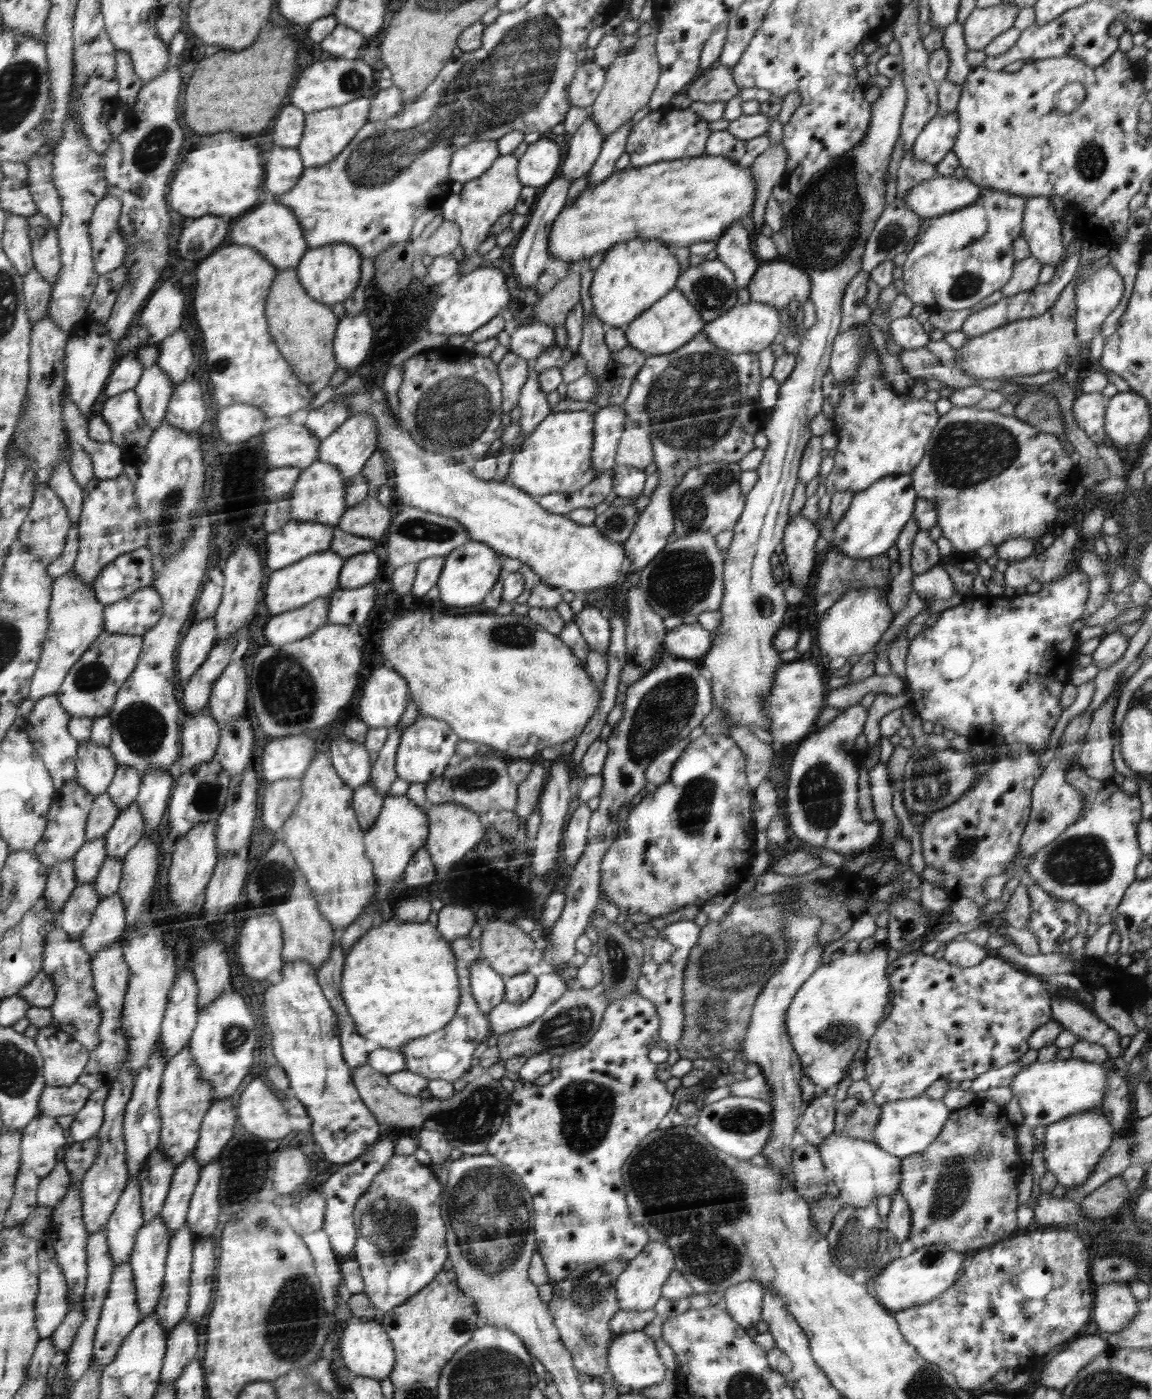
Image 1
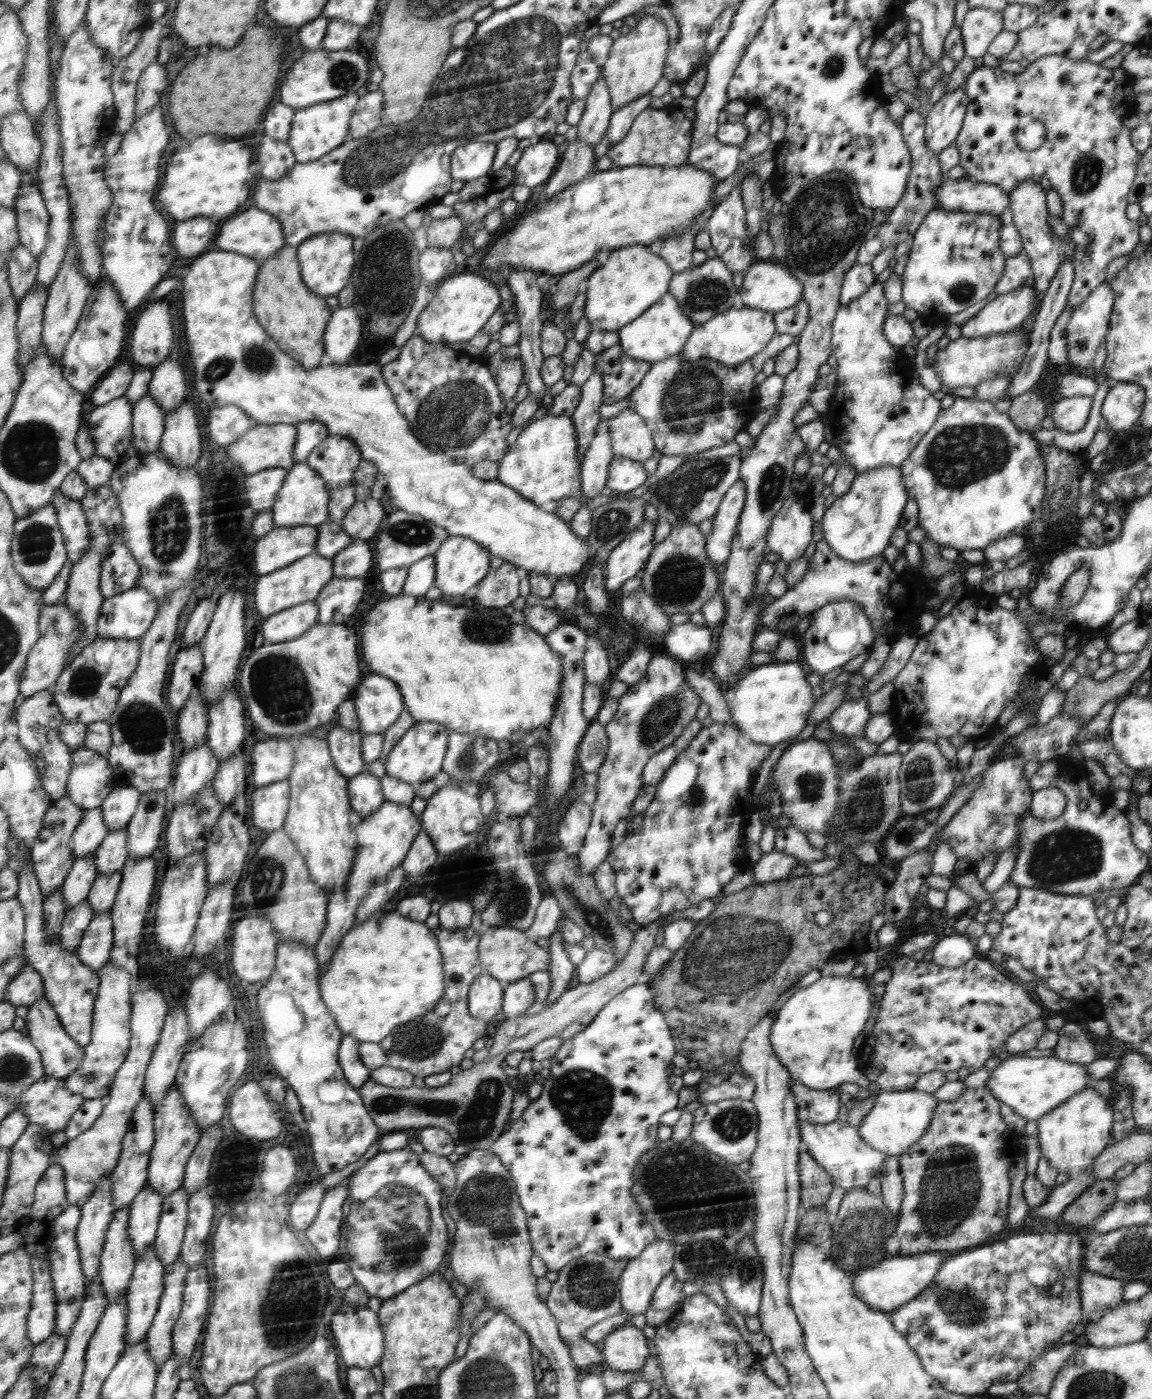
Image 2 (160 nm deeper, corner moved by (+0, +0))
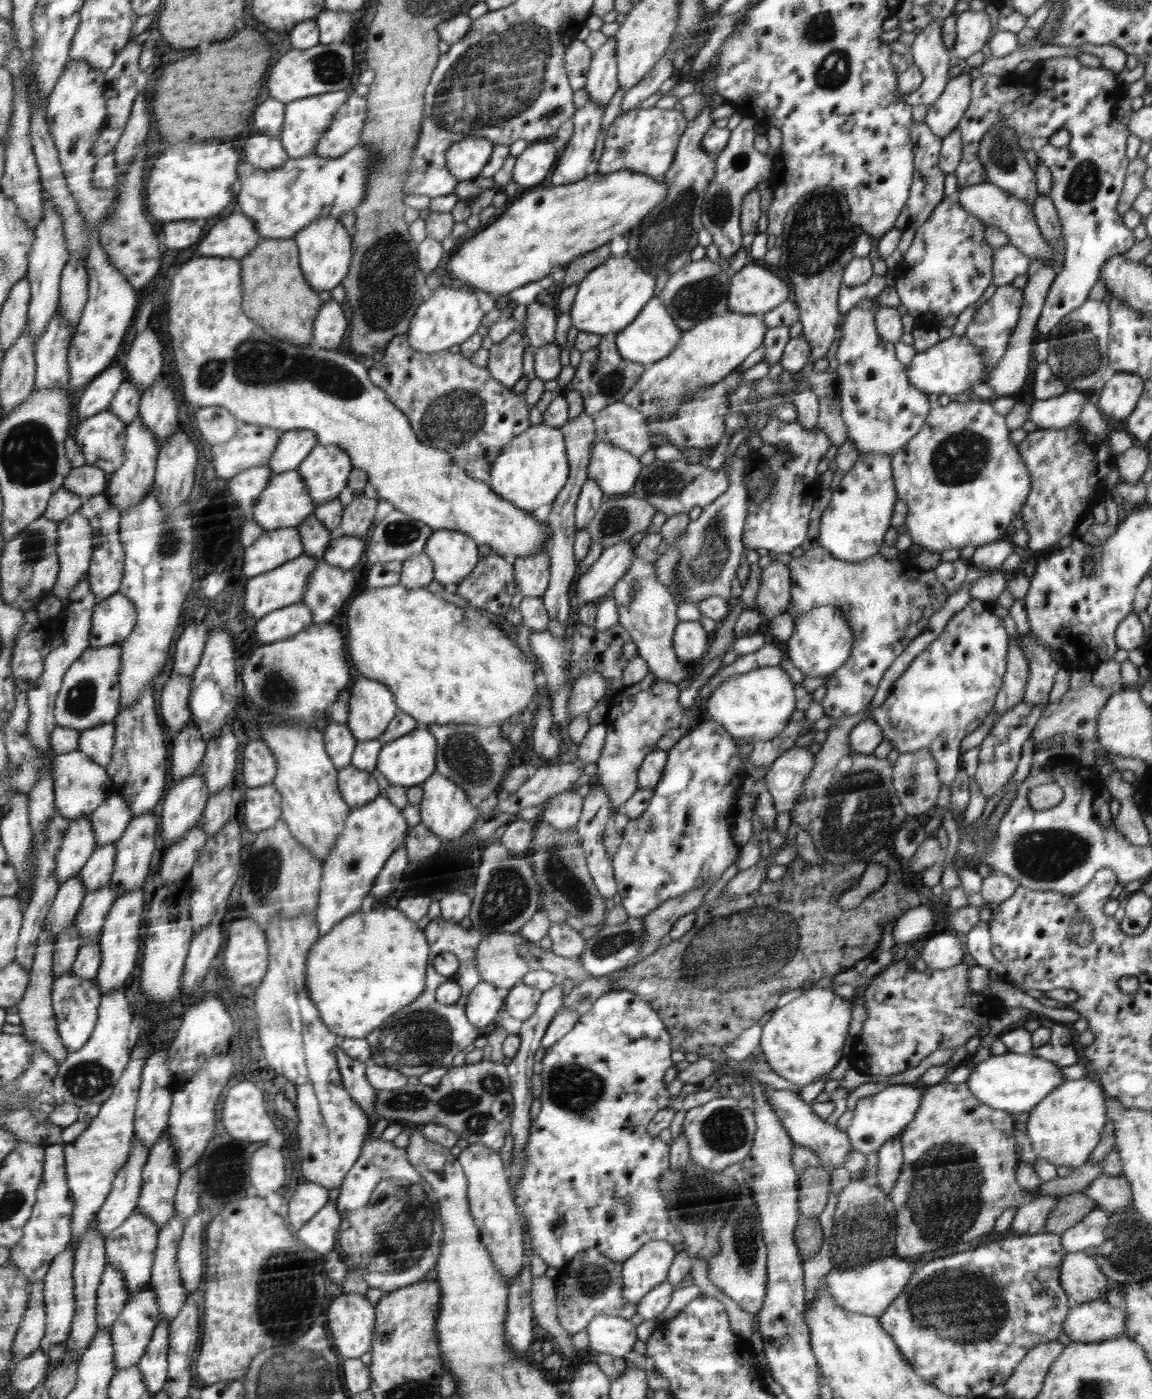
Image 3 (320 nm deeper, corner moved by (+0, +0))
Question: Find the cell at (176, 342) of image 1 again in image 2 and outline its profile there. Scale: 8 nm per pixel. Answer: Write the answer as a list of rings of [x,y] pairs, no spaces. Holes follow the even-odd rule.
[[[166,357],[153,371],[153,378],[148,383],[148,393],[157,398],[165,414],[172,413],[182,405],[186,396],[186,376],[180,360]]]

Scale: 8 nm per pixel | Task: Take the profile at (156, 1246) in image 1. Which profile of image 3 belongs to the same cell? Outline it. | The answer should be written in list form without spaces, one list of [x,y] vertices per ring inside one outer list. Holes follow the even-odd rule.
[[[146,1288],[137,1297],[133,1297],[126,1302],[125,1309],[121,1311],[120,1317],[112,1326],[113,1342],[116,1350],[115,1362],[117,1370],[138,1367],[145,1351],[149,1347],[149,1342],[153,1338],[154,1330],[160,1324],[161,1314],[158,1295],[154,1288]]]

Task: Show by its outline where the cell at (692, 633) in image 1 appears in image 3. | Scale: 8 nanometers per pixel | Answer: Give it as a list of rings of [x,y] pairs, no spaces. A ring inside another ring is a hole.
[[[679,621],[673,647],[682,663],[692,665],[701,660],[708,650],[708,634],[700,626],[700,621]]]

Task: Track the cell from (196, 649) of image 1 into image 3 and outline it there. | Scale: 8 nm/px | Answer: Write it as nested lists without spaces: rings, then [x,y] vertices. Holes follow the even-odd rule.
[[[172,671],[160,698],[160,710],[166,728],[175,738],[191,720],[189,698],[192,694],[191,676],[183,676]]]

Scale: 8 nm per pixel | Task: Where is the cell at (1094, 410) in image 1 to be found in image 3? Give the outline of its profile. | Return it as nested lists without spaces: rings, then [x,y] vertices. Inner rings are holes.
[[[1068,391],[1060,397],[1036,400],[1028,415],[1038,429],[1065,429],[1079,424],[1082,408],[1088,404],[1087,393]]]

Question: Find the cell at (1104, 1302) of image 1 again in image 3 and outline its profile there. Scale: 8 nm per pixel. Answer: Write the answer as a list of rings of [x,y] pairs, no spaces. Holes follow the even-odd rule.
[[[1084,1251],[1063,1256],[1059,1279],[1071,1308],[1104,1299],[1113,1286],[1094,1258]]]

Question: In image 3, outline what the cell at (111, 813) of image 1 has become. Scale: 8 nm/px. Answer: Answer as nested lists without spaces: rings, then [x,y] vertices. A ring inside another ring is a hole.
[[[84,817],[71,822],[62,836],[60,850],[56,854],[54,875],[58,885],[76,877],[96,848],[90,818]]]

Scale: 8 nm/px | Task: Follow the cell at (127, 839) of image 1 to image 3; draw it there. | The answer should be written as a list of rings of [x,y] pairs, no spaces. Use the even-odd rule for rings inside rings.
[[[116,844],[97,847],[80,870],[80,879],[86,893],[96,891],[111,883],[116,859]]]

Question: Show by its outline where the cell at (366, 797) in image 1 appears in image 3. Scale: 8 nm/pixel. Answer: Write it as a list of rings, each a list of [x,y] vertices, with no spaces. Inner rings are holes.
[[[353,764],[338,770],[339,790],[351,808],[364,806],[380,795],[376,779],[368,771],[358,770]]]

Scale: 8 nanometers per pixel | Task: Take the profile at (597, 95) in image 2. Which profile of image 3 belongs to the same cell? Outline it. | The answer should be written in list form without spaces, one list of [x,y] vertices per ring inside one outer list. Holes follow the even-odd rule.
[[[609,36],[606,42],[593,52],[585,89],[590,101],[598,103],[605,110],[618,86],[620,84],[617,78],[616,41],[615,36]]]

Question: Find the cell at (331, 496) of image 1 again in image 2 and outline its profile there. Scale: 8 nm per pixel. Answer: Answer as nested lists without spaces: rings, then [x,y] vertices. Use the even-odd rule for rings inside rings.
[[[298,463],[293,469],[288,469],[286,480],[277,492],[276,500],[271,506],[273,523],[276,527],[292,527],[298,525],[318,526],[325,524],[328,518],[328,501],[330,490],[326,480],[319,472],[310,468],[309,464]]]

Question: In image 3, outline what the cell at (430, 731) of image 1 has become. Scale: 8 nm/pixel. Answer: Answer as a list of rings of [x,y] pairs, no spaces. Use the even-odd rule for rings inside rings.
[[[419,726],[412,732],[382,745],[376,768],[389,784],[404,787],[421,785],[437,770],[437,739],[426,726]]]

